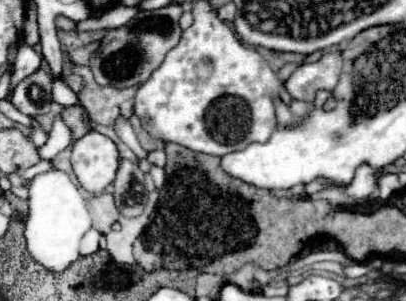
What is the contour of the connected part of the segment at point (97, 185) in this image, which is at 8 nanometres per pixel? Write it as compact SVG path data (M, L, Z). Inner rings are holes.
M91 130L73 144L71 164L79 184L91 194L101 194L115 180L119 168L117 144L101 132Z

